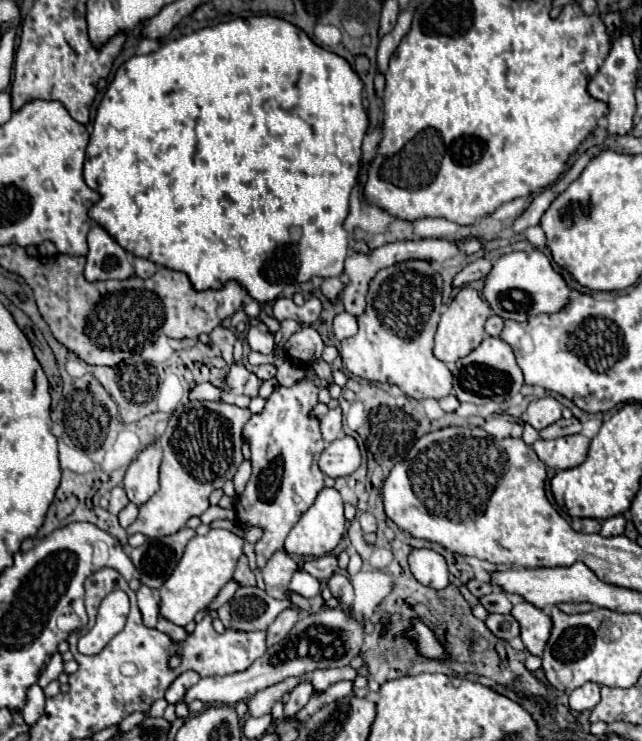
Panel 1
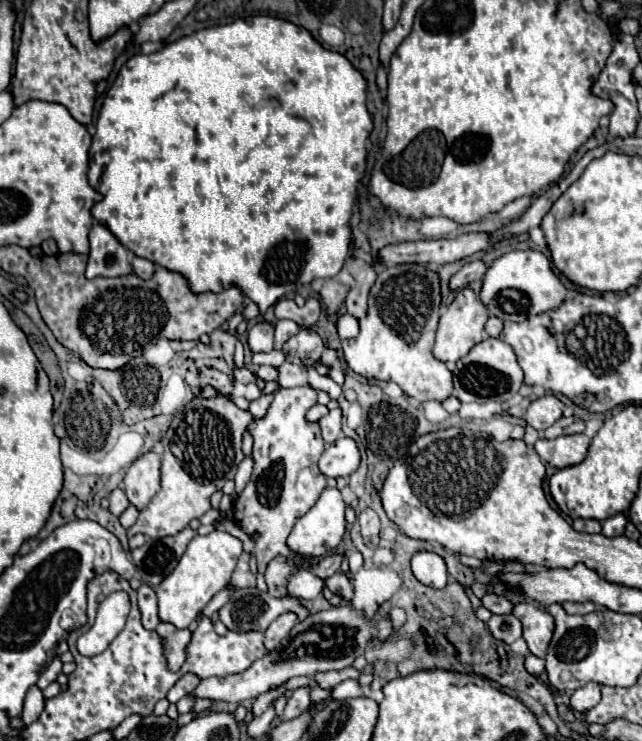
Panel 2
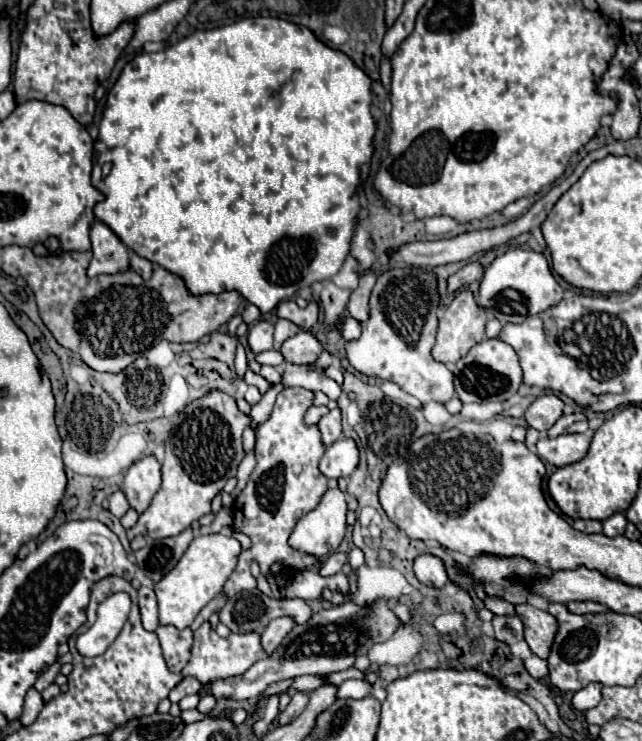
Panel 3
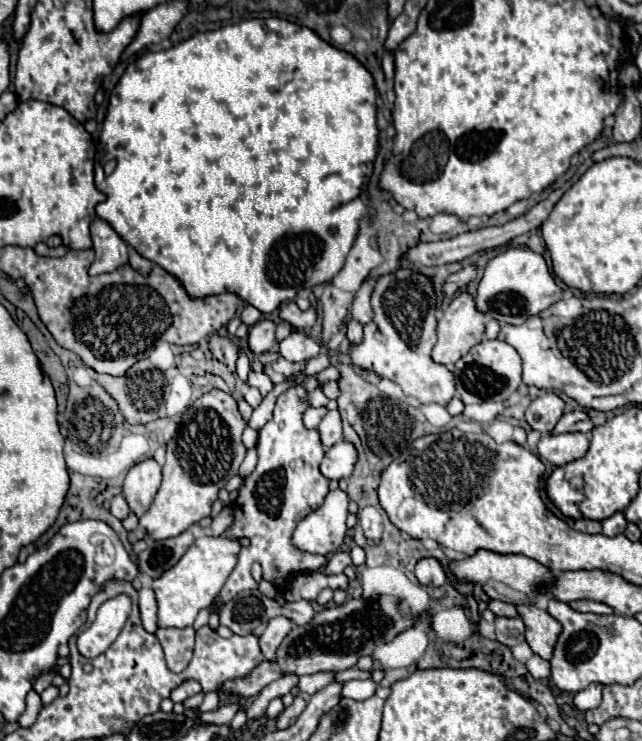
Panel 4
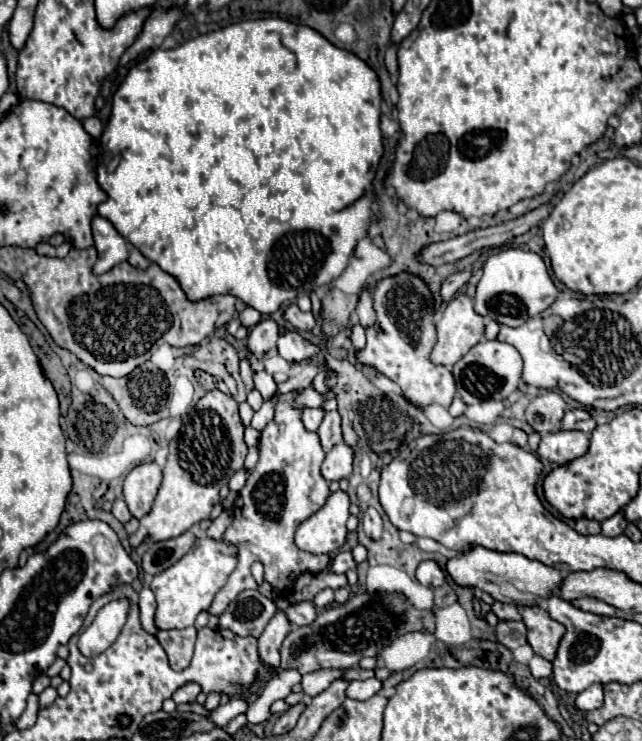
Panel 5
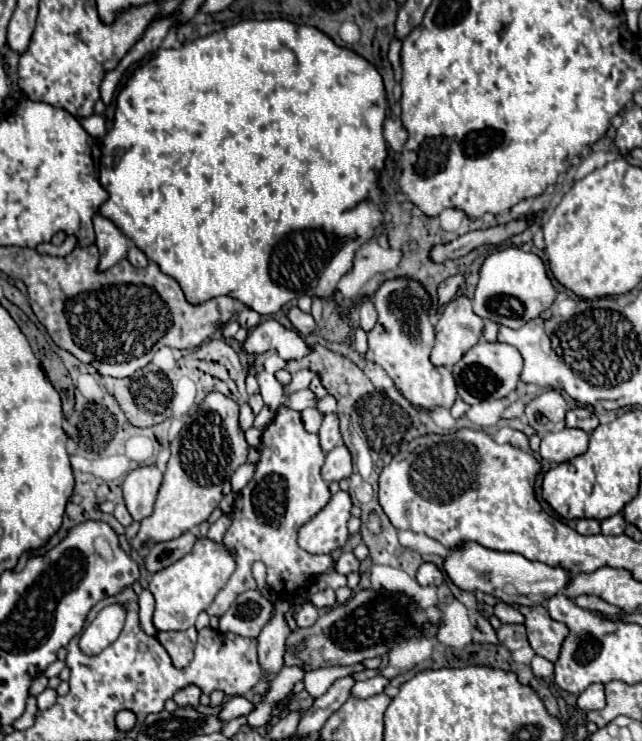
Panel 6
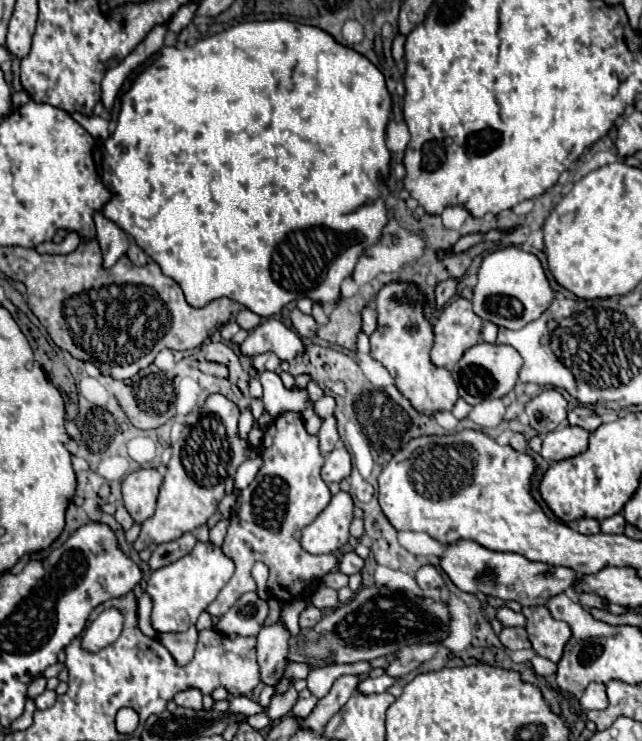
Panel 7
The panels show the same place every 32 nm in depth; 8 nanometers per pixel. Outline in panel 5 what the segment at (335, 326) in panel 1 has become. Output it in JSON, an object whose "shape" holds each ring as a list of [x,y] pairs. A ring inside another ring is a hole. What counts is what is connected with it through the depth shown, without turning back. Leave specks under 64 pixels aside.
{"shape":[[[354,324],[352,328],[350,328],[350,340],[352,340],[352,346],[354,348],[364,348],[364,344],[366,344],[366,336],[364,336],[364,328],[360,326],[360,324]]]}

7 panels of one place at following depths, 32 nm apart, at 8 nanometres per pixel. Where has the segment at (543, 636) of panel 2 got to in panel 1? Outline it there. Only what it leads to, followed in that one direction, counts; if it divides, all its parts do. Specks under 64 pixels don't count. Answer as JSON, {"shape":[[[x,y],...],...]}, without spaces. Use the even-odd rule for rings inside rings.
{"shape":[[[516,602],[510,614],[520,624],[520,638],[526,650],[534,656],[542,656],[544,646],[550,636],[550,628],[552,628],[550,616],[546,616],[542,610],[534,608],[528,602]]]}

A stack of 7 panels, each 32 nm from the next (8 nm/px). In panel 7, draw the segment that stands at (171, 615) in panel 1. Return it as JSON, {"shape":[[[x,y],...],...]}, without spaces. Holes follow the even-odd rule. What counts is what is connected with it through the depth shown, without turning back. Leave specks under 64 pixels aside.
{"shape":[[[200,540],[196,542],[196,548],[188,556],[152,572],[146,592],[154,600],[154,608],[152,608],[154,630],[184,632],[190,626],[194,626],[200,612],[204,612],[208,604],[218,596],[220,588],[224,588],[224,584],[230,580],[232,572],[234,572],[234,564],[228,556],[224,556],[222,548],[212,542],[200,542]]]}

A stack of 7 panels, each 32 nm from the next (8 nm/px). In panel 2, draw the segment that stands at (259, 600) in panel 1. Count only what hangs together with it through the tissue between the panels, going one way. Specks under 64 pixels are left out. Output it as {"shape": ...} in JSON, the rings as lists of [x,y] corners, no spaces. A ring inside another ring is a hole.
{"shape":[[[258,588],[236,590],[228,600],[228,604],[224,604],[218,610],[220,622],[228,630],[236,632],[248,632],[248,630],[264,632],[268,624],[282,612],[296,612],[298,620],[304,620],[308,616],[308,610],[298,600],[290,596],[272,598],[266,592],[260,592]]]}

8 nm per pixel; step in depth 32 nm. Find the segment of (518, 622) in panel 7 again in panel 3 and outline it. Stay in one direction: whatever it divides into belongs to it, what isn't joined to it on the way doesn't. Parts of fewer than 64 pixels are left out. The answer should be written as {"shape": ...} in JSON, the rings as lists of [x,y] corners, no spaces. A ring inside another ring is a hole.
{"shape":[[[486,596],[484,598],[484,606],[494,612],[494,614],[504,614],[504,616],[512,616],[514,614],[514,606],[506,600],[500,600],[496,596]]]}

